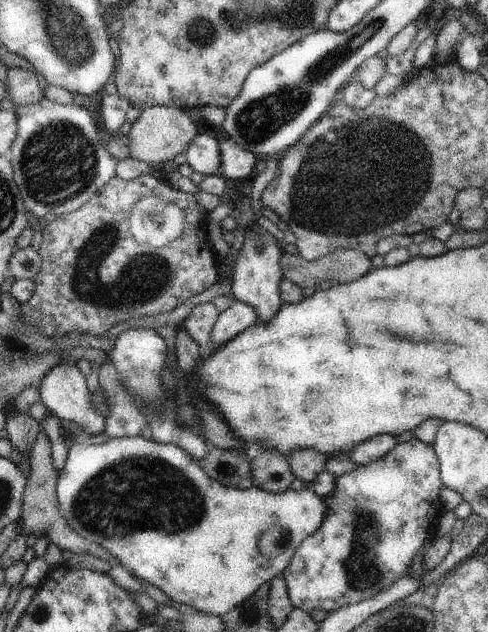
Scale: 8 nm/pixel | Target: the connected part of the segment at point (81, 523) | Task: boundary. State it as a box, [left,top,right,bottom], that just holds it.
[56,435,326,616]

